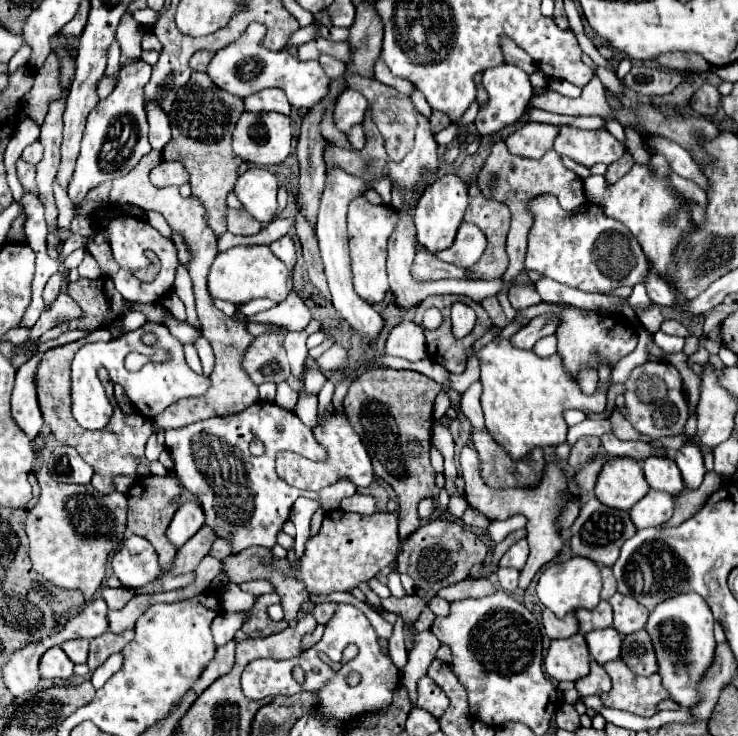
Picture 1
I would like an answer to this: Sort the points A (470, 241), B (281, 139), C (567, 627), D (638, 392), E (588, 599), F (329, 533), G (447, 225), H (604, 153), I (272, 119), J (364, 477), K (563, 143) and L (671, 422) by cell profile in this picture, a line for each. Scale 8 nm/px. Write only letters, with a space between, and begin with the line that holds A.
A
B I
C
D L
E
F
G
H K
J

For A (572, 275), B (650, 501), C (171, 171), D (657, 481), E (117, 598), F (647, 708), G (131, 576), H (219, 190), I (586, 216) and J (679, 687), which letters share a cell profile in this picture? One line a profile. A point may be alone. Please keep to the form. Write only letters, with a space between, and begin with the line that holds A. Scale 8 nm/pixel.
A I
B
C
D
E
F
G
H
J

